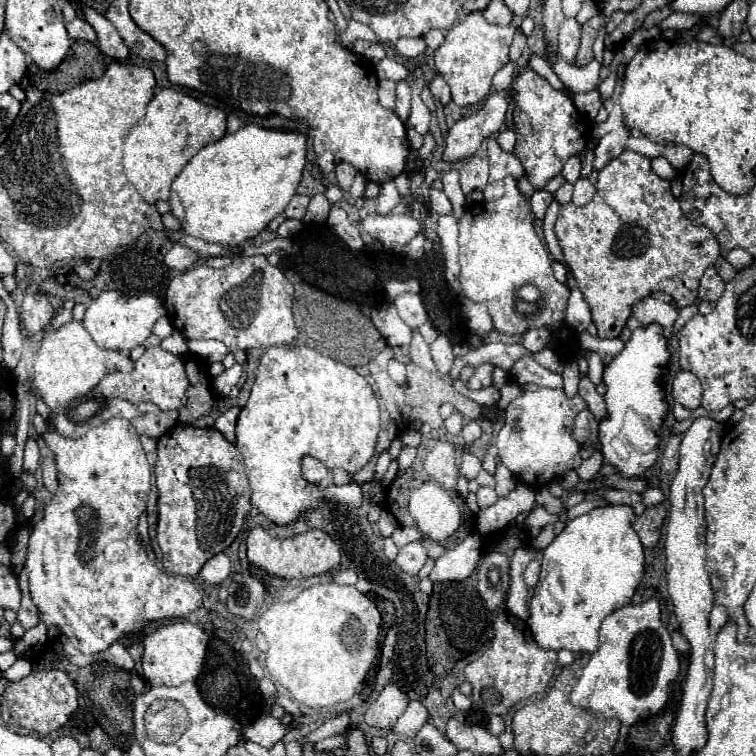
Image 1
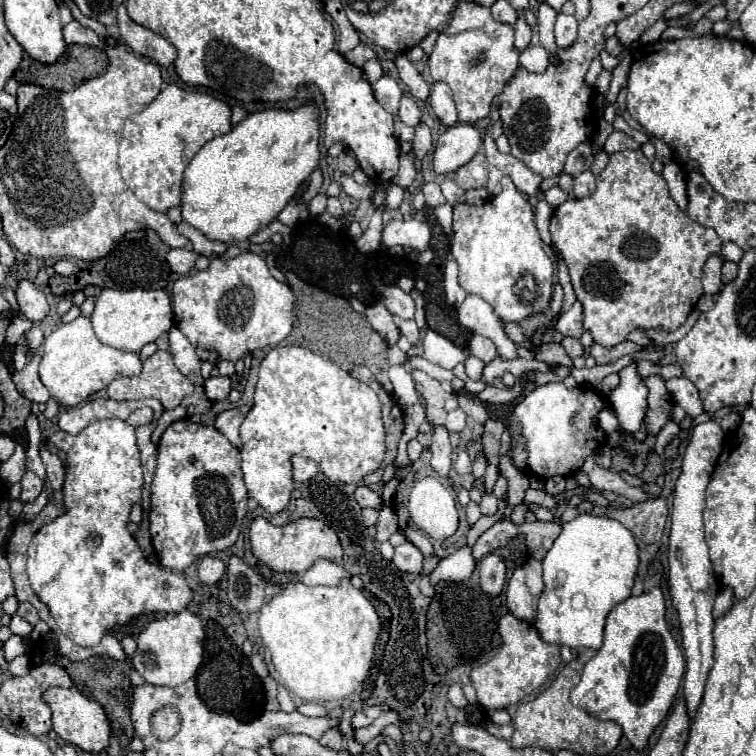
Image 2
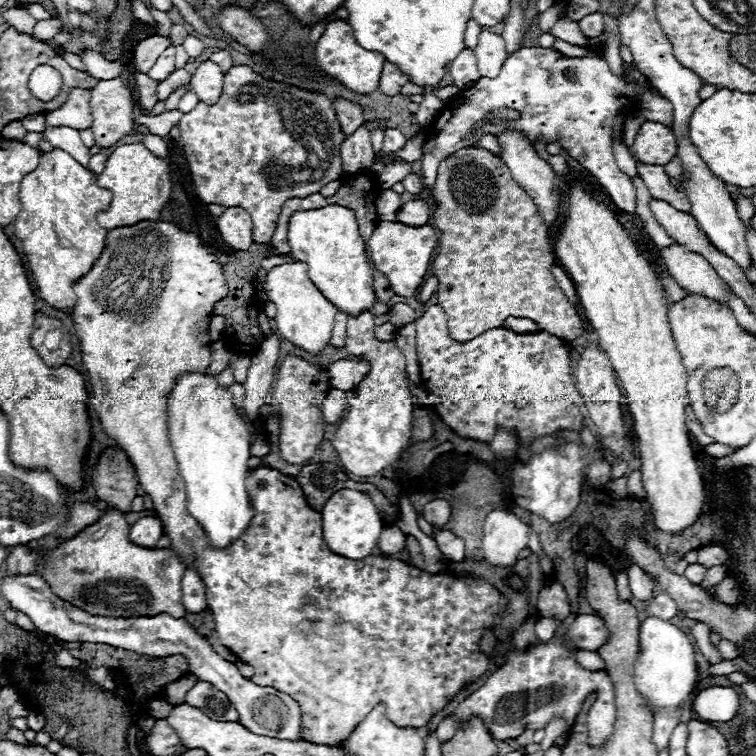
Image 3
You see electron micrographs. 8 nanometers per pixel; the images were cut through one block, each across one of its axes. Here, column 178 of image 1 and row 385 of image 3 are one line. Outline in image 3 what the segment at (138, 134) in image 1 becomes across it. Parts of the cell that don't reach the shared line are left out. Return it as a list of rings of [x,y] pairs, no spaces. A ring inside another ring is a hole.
[[[142,220],[132,226],[118,226],[114,230],[108,230],[106,242],[104,242],[104,252],[98,256],[96,264],[90,268],[88,274],[84,274],[80,280],[72,284],[72,290],[76,292],[76,304],[72,308],[72,320],[76,328],[76,336],[80,340],[80,350],[82,350],[82,362],[90,378],[92,397],[89,400],[89,408],[98,414],[100,424],[104,432],[116,440],[116,444],[126,452],[126,456],[132,460],[136,468],[136,478],[140,486],[144,488],[146,494],[152,496],[154,510],[164,522],[164,534],[170,538],[170,548],[176,552],[176,556],[182,560],[182,564],[196,568],[198,576],[202,578],[206,586],[206,600],[208,608],[214,616],[216,622],[216,634],[224,646],[228,646],[242,662],[250,664],[254,668],[254,676],[250,678],[258,686],[272,686],[288,696],[292,696],[300,708],[302,708],[302,730],[300,736],[312,744],[328,744],[328,746],[340,746],[342,742],[348,740],[348,736],[354,732],[354,728],[368,716],[368,712],[376,704],[386,706],[386,716],[396,724],[398,728],[422,728],[428,726],[432,716],[446,708],[448,702],[454,700],[454,696],[462,690],[468,688],[472,682],[480,680],[488,668],[490,660],[484,652],[480,652],[480,638],[484,630],[492,630],[496,624],[502,622],[502,616],[508,608],[508,600],[486,580],[476,578],[472,574],[458,576],[458,574],[428,574],[426,570],[420,570],[412,564],[406,564],[402,560],[392,560],[388,556],[366,556],[364,560],[352,560],[340,554],[334,554],[328,550],[324,536],[322,536],[322,516],[304,500],[302,488],[296,482],[294,476],[286,476],[274,468],[250,468],[246,476],[246,492],[250,498],[250,504],[254,508],[254,516],[250,520],[250,526],[236,538],[230,546],[226,548],[212,548],[206,532],[200,528],[200,524],[190,516],[188,512],[188,500],[186,500],[186,488],[184,480],[178,474],[176,458],[168,440],[168,428],[166,428],[166,398],[176,382],[176,378],[184,372],[206,372],[210,366],[210,336],[208,336],[208,326],[210,318],[214,316],[214,304],[222,300],[228,292],[226,278],[222,274],[222,268],[216,260],[214,254],[210,254],[198,240],[196,234],[180,230],[172,222],[164,220]]]

